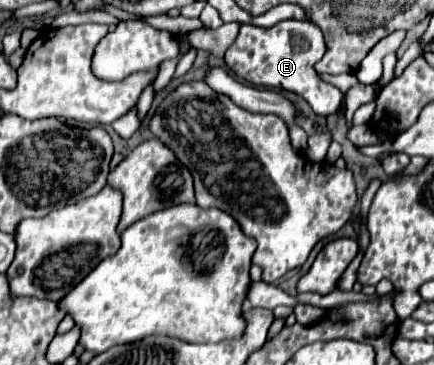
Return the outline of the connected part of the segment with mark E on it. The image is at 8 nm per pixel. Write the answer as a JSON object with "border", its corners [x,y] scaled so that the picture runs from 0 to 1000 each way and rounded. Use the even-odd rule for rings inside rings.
{"border":[[[654,55],[622,77],[562,66],[539,121],[521,137],[521,181],[539,192],[544,208],[581,225],[585,236],[668,247],[696,263],[728,312],[756,318],[779,301],[793,258],[774,236],[737,219],[719,186],[728,164],[747,153],[747,142],[751,132],[742,88],[710,55]]]}

